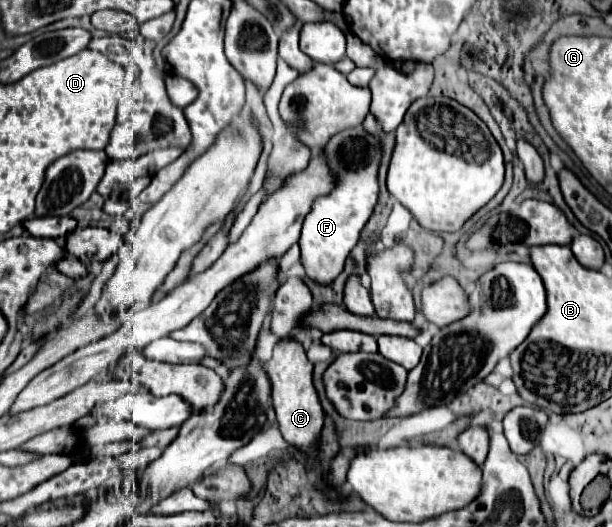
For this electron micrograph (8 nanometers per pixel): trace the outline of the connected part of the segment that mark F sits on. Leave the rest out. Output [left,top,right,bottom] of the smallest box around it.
[298,127,382,285]

